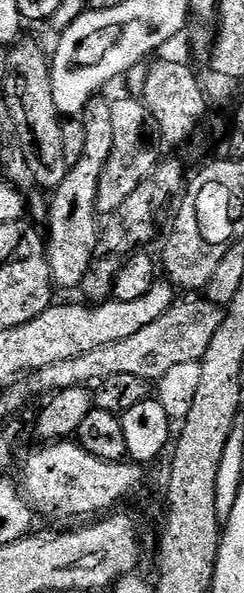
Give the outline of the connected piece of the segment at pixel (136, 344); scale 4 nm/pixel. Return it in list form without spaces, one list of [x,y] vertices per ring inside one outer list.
[[[207,297],[193,298],[196,298],[193,302],[178,300],[165,314],[158,316],[150,328],[142,328],[142,332],[135,336],[118,340],[118,344],[106,344],[106,348],[94,348],[94,352],[86,352],[86,356],[74,356],[74,360],[62,360],[62,364],[32,371],[26,378],[29,392],[48,396],[53,391],[87,387],[88,382],[99,384],[110,376],[142,376],[159,380],[177,364],[200,363],[206,356],[206,348],[210,348],[210,340],[214,340],[218,328],[222,328],[224,310],[209,302]]]

